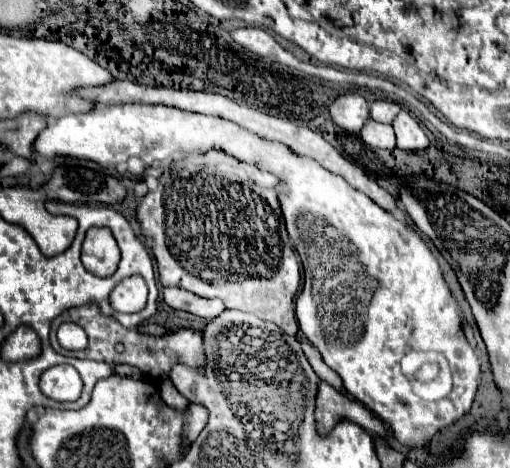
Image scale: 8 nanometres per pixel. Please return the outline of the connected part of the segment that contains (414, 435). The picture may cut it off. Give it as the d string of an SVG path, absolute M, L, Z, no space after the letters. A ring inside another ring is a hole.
M147 103L99 105L91 113L61 117L49 127L45 127L33 143L33 151L45 159L85 159L101 165L103 169L117 167L129 157L141 157L147 165L151 165L155 159L169 161L171 149L183 153L207 153L209 149L223 151L243 163L253 163L261 171L273 173L279 179L279 205L287 223L287 233L295 245L295 251L301 257L305 275L303 293L295 301L299 329L321 351L325 363L341 375L347 393L361 401L385 425L389 425L391 435L403 447L427 447L429 439L435 433L439 433L447 425L453 425L457 419L469 413L479 385L479 357L475 355L475 349L465 337L465 317L449 285L443 279L435 255L419 233L407 229L405 221L395 219L389 211L381 209L367 195L353 189L341 175L327 171L323 165L315 163L315 159L295 155L295 151L291 151L279 141L267 141L227 119ZM409 351L447 353L449 369L455 371L455 387L451 389L451 395L439 401L423 401L413 393L411 383L399 365L401 357Z

